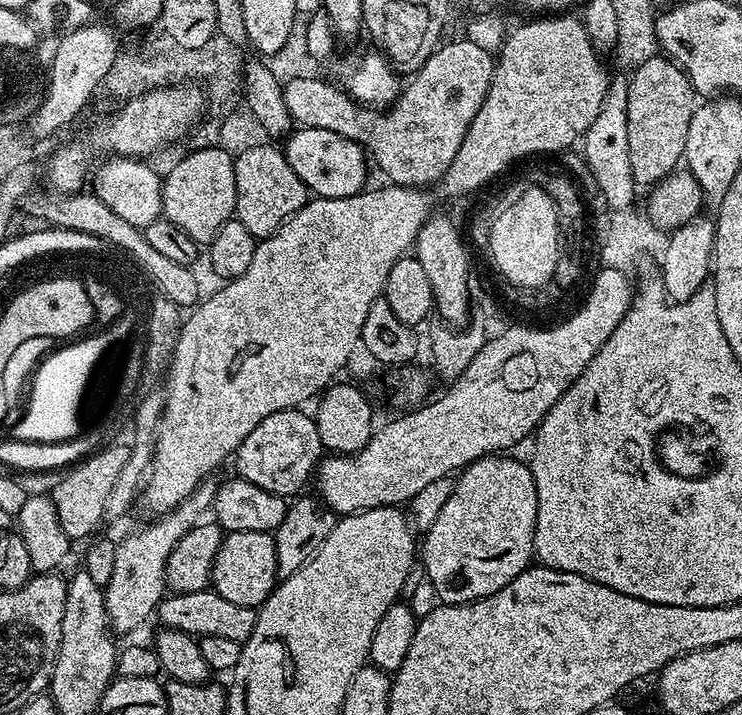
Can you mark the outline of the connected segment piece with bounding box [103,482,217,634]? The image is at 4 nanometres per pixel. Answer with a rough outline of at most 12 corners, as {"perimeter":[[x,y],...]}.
{"perimeter":[[217,485],[116,545],[108,626],[132,632],[166,595],[170,550],[201,523]]}

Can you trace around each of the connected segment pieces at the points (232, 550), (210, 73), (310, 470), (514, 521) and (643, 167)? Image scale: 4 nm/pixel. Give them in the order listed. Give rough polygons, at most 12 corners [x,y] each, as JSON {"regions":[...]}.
{"regions":[[[230,532],[211,591],[259,609],[278,583],[276,537]],[[220,33],[194,49],[170,36],[117,53],[102,88],[132,99],[175,76],[228,100],[243,60]],[[300,408],[262,418],[236,447],[235,475],[292,498],[322,459]],[[512,454],[455,477],[423,533],[438,600],[469,604],[534,560],[538,494]],[[675,60],[631,69],[626,142],[637,185],[684,159],[698,94]]]}

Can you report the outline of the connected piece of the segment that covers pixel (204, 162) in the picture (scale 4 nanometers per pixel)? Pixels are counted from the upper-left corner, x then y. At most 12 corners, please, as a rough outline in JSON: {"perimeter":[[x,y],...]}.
{"perimeter":[[189,151],[163,177],[163,219],[207,246],[236,211],[234,156]]}

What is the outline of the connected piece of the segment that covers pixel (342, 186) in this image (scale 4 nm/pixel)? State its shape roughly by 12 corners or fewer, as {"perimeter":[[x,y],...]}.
{"perimeter":[[297,127],[282,151],[313,197],[365,191],[365,149]]}

